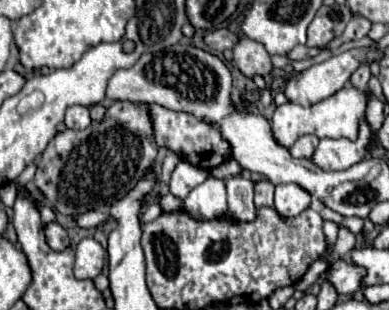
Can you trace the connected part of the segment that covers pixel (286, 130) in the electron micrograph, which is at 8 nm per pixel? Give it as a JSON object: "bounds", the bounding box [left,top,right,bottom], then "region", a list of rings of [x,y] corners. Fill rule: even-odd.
{"bounds":[271,86,367,148],"region":[[[345,86],[339,92],[335,92],[333,96],[325,98],[317,104],[311,104],[307,108],[303,108],[301,104],[295,104],[295,102],[285,102],[283,106],[277,106],[275,112],[273,112],[273,118],[271,118],[271,128],[273,128],[275,140],[283,148],[291,148],[305,134],[315,134],[319,138],[349,138],[349,140],[355,140],[359,120],[365,114],[365,104],[367,104],[367,96],[363,92],[359,92],[353,86]]]}

